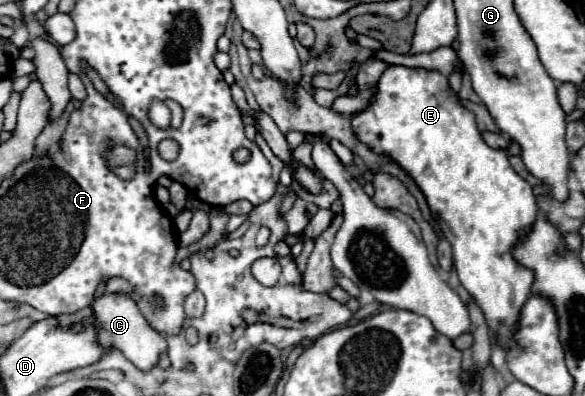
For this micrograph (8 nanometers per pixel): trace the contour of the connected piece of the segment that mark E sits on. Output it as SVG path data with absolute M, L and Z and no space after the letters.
M391 65L381 75L371 107L355 115L353 129L363 143L371 145L377 153L391 155L417 181L433 213L441 215L441 219L449 225L455 257L465 257L455 259L455 269L459 273L461 285L481 307L485 321L489 323L489 331L497 335L497 339L501 339L501 345L505 349L513 347L513 331L517 331L521 307L531 295L533 285L533 271L521 267L517 259L513 259L513 247L521 237L529 233L531 225L535 223L537 203L533 187L511 169L507 151L491 149L481 139L473 113L459 105L457 95L451 91L445 75L441 75L439 71L409 69L401 65Z

